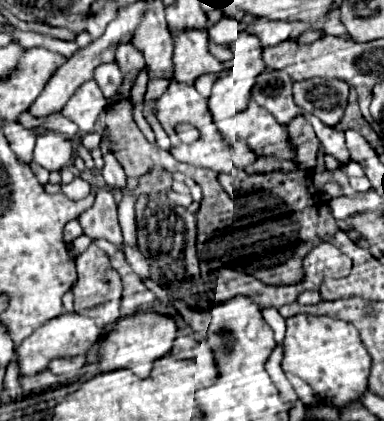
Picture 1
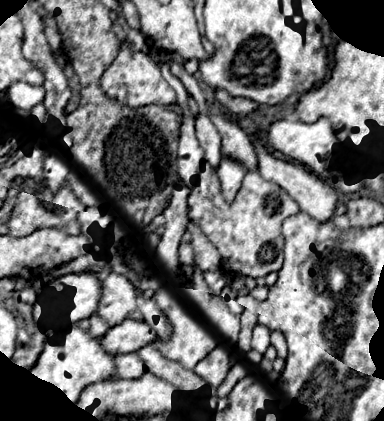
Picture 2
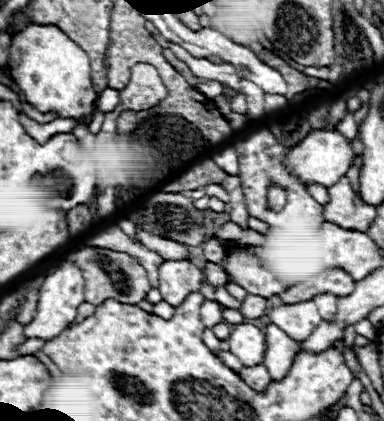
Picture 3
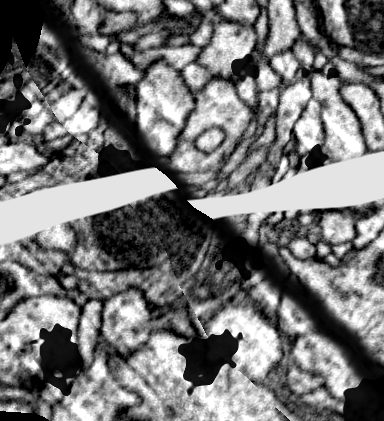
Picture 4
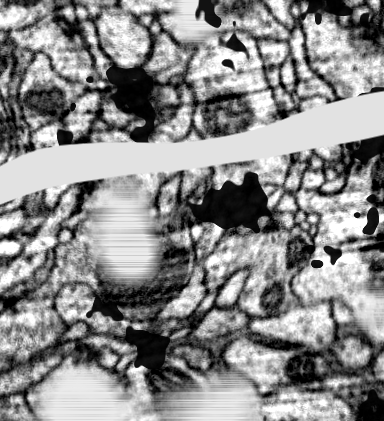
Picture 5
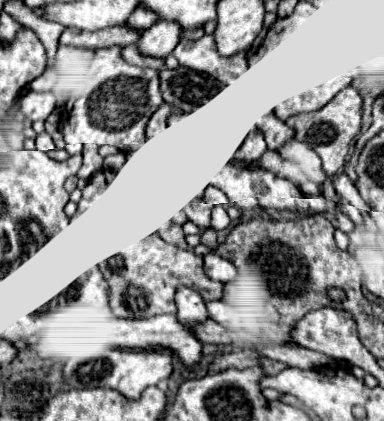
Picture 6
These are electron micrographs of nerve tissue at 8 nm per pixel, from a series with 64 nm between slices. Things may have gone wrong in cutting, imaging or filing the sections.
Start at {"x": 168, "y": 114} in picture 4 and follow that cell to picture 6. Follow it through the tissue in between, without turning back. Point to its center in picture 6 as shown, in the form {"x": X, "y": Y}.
{"x": 241, "y": 13}

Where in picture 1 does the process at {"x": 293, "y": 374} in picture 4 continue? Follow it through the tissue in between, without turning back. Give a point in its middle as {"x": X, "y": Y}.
{"x": 64, "y": 368}

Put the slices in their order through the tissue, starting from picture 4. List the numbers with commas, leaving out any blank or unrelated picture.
4, 1, 3, 5, 2, 6

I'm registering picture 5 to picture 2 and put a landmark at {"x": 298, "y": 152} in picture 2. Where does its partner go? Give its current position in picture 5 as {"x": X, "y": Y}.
{"x": 266, "y": 356}

